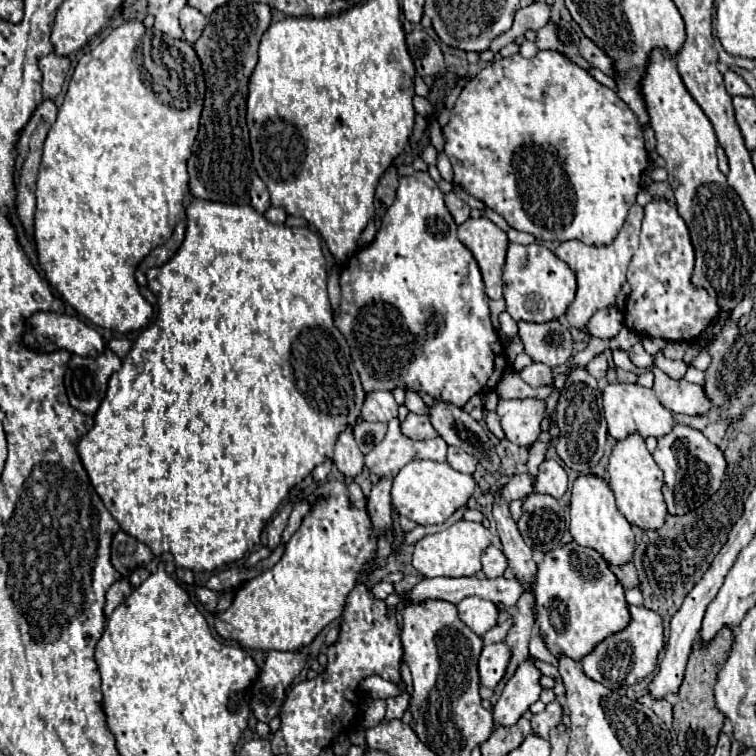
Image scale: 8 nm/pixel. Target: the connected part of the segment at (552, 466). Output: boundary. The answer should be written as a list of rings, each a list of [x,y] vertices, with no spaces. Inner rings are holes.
[[[544,461],[540,465],[536,491],[544,495],[552,495],[556,499],[562,499],[562,495],[568,489],[568,475],[556,461]]]

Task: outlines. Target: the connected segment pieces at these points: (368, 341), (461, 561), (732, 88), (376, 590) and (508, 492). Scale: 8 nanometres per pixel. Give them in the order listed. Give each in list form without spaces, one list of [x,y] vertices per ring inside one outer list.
[[[416,171],[410,177],[400,177],[400,185],[396,191],[394,205],[386,211],[382,225],[380,225],[380,231],[376,233],[376,239],[366,249],[362,249],[360,253],[356,253],[348,261],[346,269],[340,275],[340,287],[342,287],[340,315],[336,315],[334,321],[336,321],[336,327],[344,333],[346,341],[352,349],[352,361],[354,361],[356,371],[360,373],[360,381],[362,381],[362,387],[366,393],[380,391],[380,389],[390,391],[394,387],[404,387],[410,391],[424,391],[434,399],[442,399],[442,401],[464,407],[472,395],[476,395],[476,393],[484,395],[484,393],[490,393],[496,389],[508,361],[506,361],[506,351],[504,351],[502,343],[498,341],[498,335],[496,335],[492,321],[490,321],[490,307],[488,307],[488,295],[484,293],[482,273],[480,273],[480,267],[476,265],[476,259],[472,257],[472,253],[468,253],[468,247],[458,239],[456,223],[444,205],[444,193],[438,189],[438,185],[430,179],[428,173]]]
[[[456,521],[454,525],[434,533],[434,535],[422,537],[414,545],[412,565],[424,577],[470,577],[482,569],[480,555],[490,543],[492,543],[492,533],[482,523]]]
[[[726,71],[724,73],[724,83],[726,83],[726,91],[732,97],[752,97],[752,89],[746,85],[746,81],[736,75],[734,71]]]
[[[380,581],[372,587],[372,595],[374,599],[386,599],[390,593],[394,593],[394,585],[388,581]]]
[[[522,473],[522,475],[512,477],[508,483],[504,483],[504,487],[500,489],[500,495],[510,503],[510,501],[514,501],[514,499],[520,499],[520,497],[532,493],[532,491],[534,491],[534,487],[532,487],[528,475]]]

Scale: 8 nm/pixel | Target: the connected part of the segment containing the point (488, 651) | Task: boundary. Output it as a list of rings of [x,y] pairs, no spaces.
[[[490,643],[490,645],[484,645],[482,649],[482,655],[480,655],[480,661],[478,661],[478,671],[480,671],[480,683],[494,689],[504,673],[506,673],[506,667],[510,663],[510,647],[506,643]]]

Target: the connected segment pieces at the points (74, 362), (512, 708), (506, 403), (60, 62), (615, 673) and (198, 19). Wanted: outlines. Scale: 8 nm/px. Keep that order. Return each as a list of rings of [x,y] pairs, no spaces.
[[[106,349],[98,357],[80,357],[72,355],[64,385],[70,399],[70,405],[84,415],[94,415],[106,395],[108,377],[120,369],[122,361],[116,353]]]
[[[524,661],[518,667],[516,675],[506,683],[500,699],[492,709],[496,725],[504,727],[514,725],[522,717],[522,713],[528,711],[528,707],[540,699],[542,691],[542,687],[538,685],[540,675],[542,673],[530,661]]]
[[[500,399],[496,413],[500,417],[506,439],[518,447],[528,449],[540,435],[540,421],[544,417],[544,401],[538,399]]]
[[[54,53],[46,55],[40,59],[40,71],[44,75],[42,87],[44,87],[44,99],[54,101],[58,97],[58,93],[62,91],[64,85],[64,77],[70,69],[70,59],[68,57],[58,57]]]
[[[630,607],[630,623],[622,631],[606,637],[602,643],[598,643],[588,655],[584,655],[578,663],[584,669],[584,675],[592,681],[598,681],[600,685],[608,689],[618,687],[630,687],[638,681],[642,681],[646,675],[650,675],[656,669],[656,657],[664,647],[664,635],[662,635],[662,617],[646,607]]]
[[[184,7],[180,13],[180,25],[184,29],[186,41],[188,43],[196,43],[204,31],[204,27],[208,25],[208,17],[202,15],[198,9],[192,7]]]

